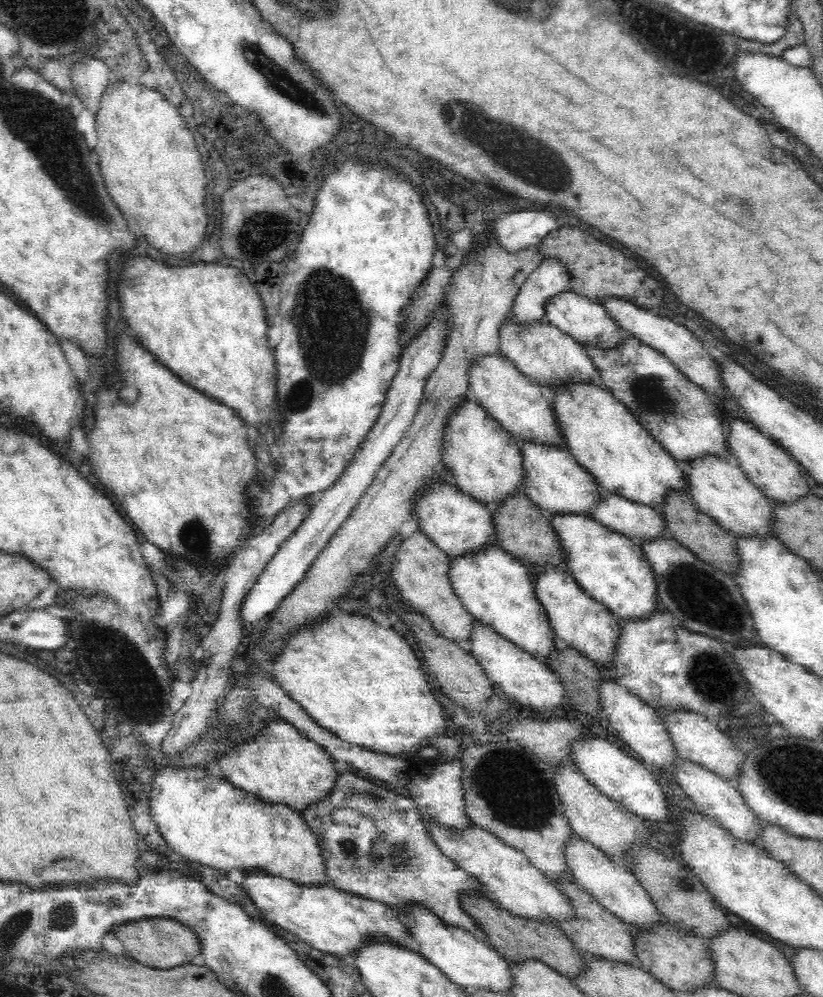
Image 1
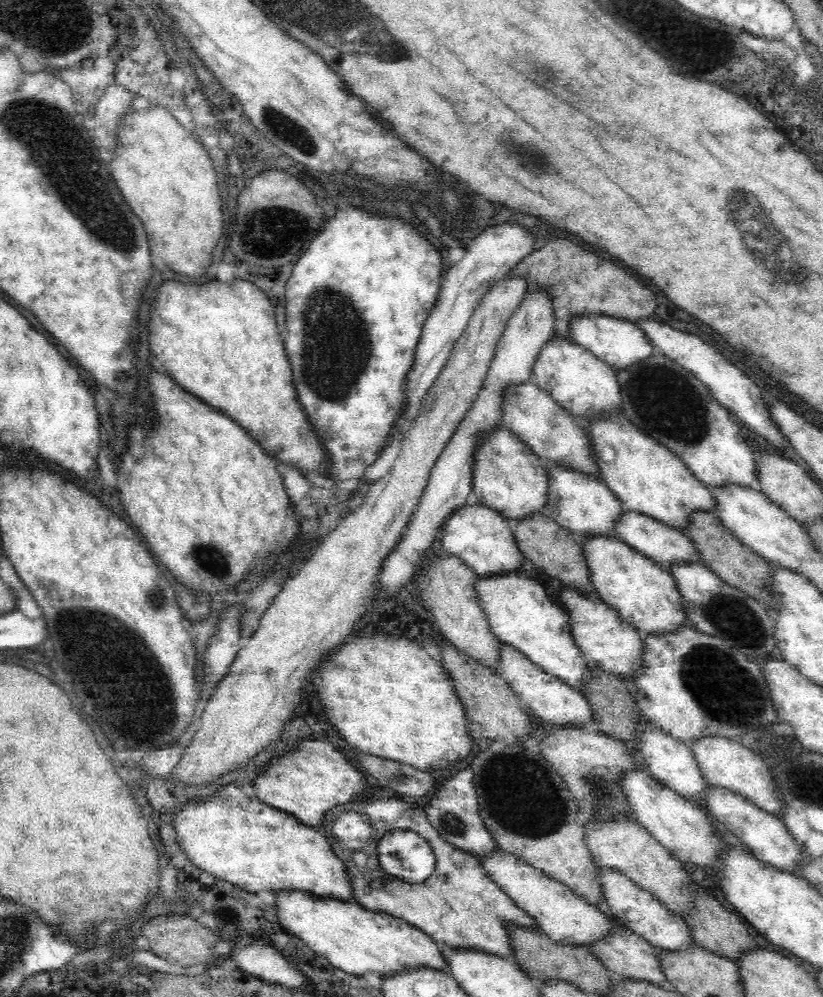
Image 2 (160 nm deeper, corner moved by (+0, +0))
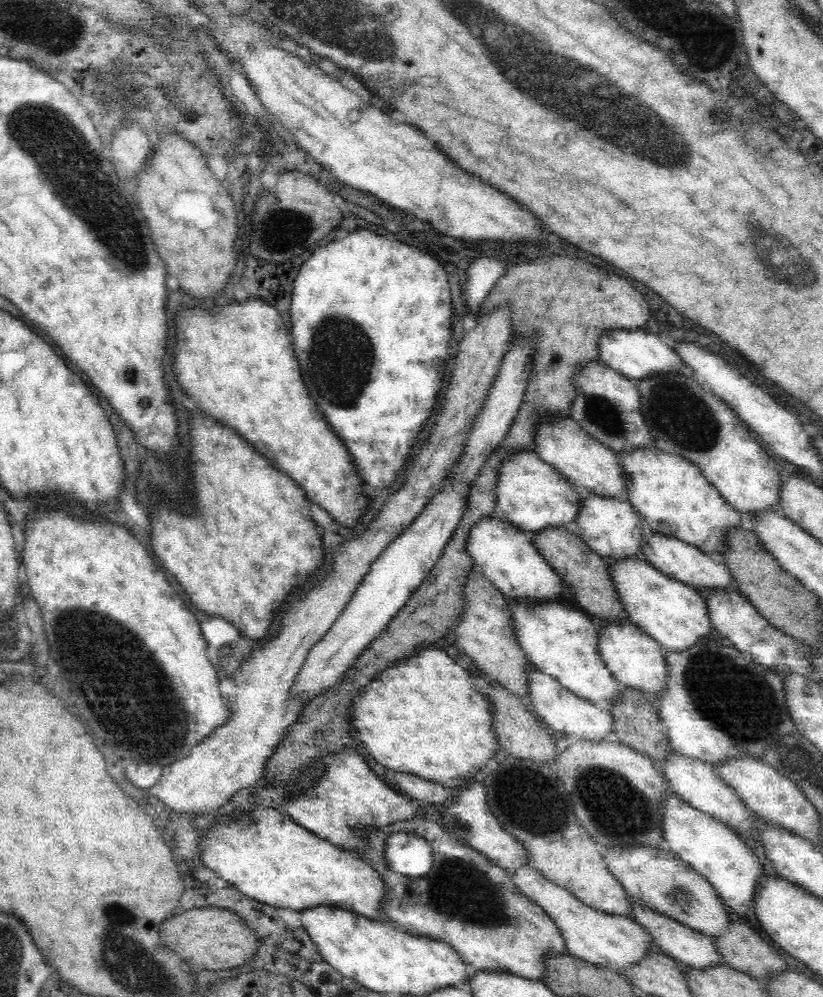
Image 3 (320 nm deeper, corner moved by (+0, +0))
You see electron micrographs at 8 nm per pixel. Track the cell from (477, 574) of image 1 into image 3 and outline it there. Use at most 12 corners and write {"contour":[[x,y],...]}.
{"contour":[[506,599],[532,666],[592,704],[618,700],[591,616]]}

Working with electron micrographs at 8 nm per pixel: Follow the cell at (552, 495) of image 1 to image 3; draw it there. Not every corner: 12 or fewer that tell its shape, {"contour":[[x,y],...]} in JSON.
{"contour":[[581,491],[578,536],[607,560],[646,560],[630,501]]}

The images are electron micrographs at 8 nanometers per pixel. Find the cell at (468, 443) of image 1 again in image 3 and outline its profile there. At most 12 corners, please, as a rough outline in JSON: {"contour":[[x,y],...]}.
{"contour":[[531,450],[500,465],[496,511],[533,535],[575,521],[581,491]]}

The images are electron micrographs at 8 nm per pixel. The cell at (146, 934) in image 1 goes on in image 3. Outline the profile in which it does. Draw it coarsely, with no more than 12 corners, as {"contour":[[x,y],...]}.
{"contour":[[196,907],[161,927],[194,969],[232,970],[261,944],[234,910]]}

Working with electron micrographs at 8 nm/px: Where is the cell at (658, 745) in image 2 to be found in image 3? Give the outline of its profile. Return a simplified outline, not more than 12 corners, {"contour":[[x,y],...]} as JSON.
{"contour":[[662,764],[669,788],[692,808],[751,836],[755,812],[712,764]]}

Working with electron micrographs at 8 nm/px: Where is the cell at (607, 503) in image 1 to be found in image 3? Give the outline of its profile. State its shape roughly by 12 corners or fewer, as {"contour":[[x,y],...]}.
{"contour":[[662,533],[643,536],[646,561],[694,589],[738,591],[730,569]]}

